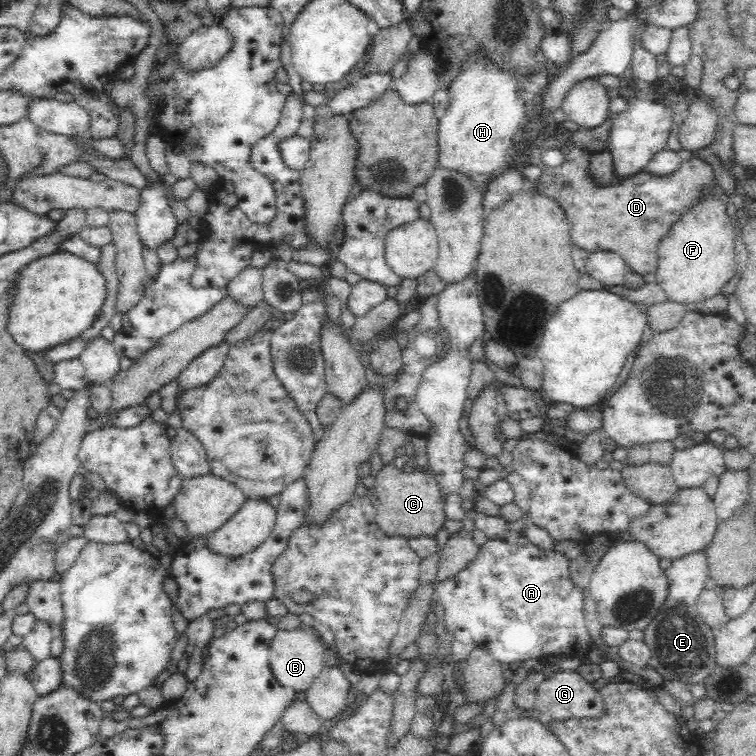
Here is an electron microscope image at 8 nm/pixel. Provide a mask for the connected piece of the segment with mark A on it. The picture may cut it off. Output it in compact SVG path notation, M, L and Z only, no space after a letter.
M506 532L500 539L493 539L487 541L484 546L479 548L476 558L474 558L468 566L462 568L460 572L456 575L442 580L438 586L435 588L434 600L439 602L440 605L444 607L444 619L451 632L452 638L452 650L454 652L454 661L456 667L460 667L464 664L468 654L476 645L486 645L490 652L493 654L493 658L502 662L524 662L524 660L531 661L540 660L542 658L549 658L552 656L562 657L578 657L582 660L583 657L587 656L587 653L592 650L594 642L592 640L592 635L588 631L588 627L585 623L584 616L584 599L583 591L575 586L575 583L569 575L568 569L569 559L566 556L560 554L560 552L555 552L555 550L544 552L537 547L534 547L528 538L518 532Z

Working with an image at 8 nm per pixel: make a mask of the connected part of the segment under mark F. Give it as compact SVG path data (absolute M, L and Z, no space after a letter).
M709 195L696 206L692 206L682 222L676 222L669 231L670 238L663 238L657 248L656 284L672 302L696 304L720 293L735 274L736 256L734 242L737 233L731 213L725 210L724 202L718 195Z

